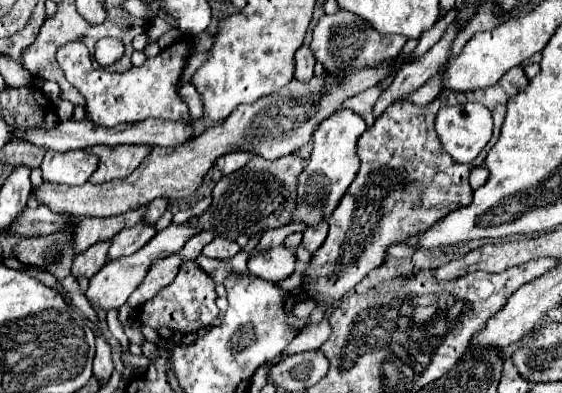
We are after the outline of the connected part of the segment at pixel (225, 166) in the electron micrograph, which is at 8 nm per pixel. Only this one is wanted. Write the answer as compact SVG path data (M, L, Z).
M233 151L229 155L221 155L221 159L217 159L217 167L223 173L233 173L237 169L241 169L247 161L249 161L249 153L247 151Z

